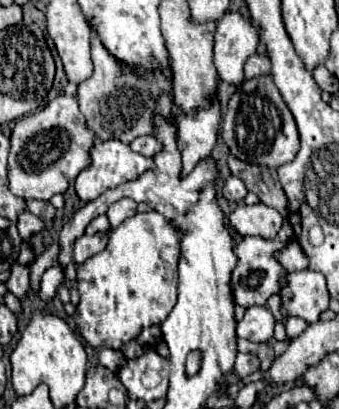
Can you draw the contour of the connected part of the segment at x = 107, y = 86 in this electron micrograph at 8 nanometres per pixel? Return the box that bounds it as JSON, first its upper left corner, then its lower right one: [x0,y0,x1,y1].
[78,32,172,144]

